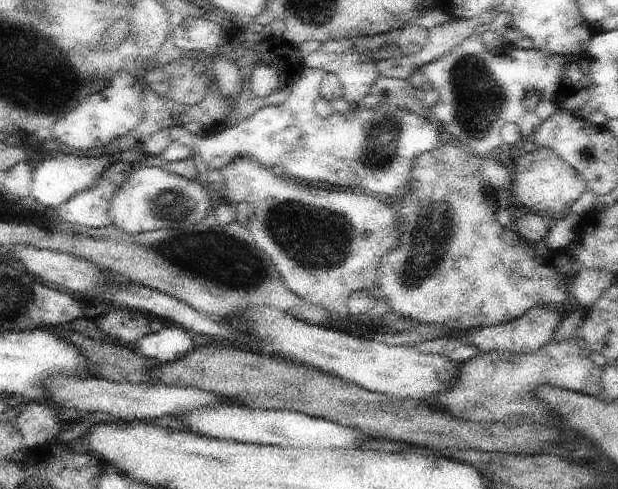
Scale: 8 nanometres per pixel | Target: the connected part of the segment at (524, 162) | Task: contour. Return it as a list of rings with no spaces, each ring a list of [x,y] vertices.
[[[539,145],[534,150],[523,151],[515,169],[515,183],[517,183],[519,201],[535,213],[567,211],[583,193],[589,190],[585,177],[577,169],[571,167],[553,149]]]

